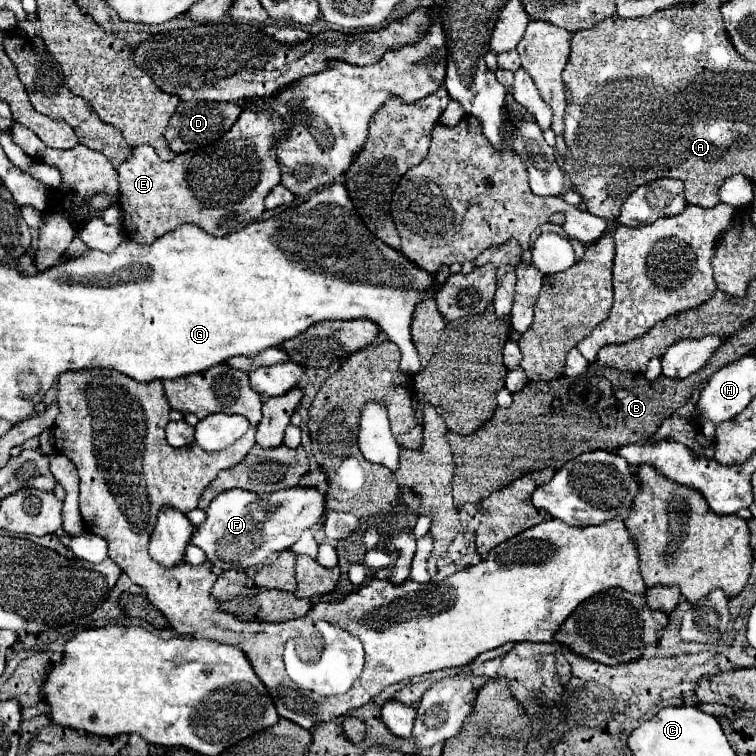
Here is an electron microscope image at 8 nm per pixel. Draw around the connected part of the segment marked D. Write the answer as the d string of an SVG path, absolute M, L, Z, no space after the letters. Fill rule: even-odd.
M180 102L176 108L176 114L172 116L168 128L166 128L166 142L172 152L188 152L196 150L200 146L206 146L218 138L222 138L224 132L232 128L236 118L240 116L244 108L236 102Z

